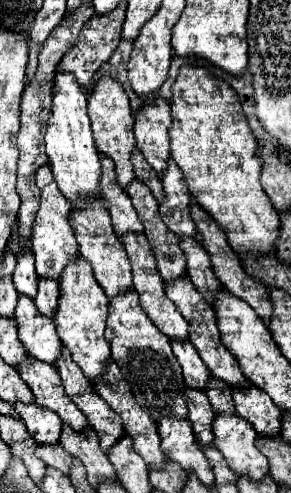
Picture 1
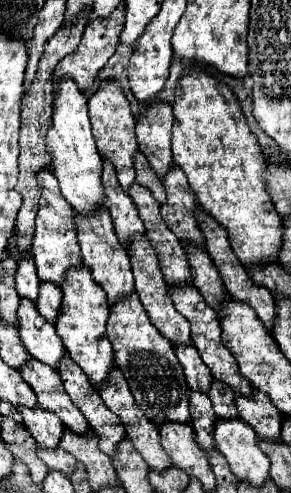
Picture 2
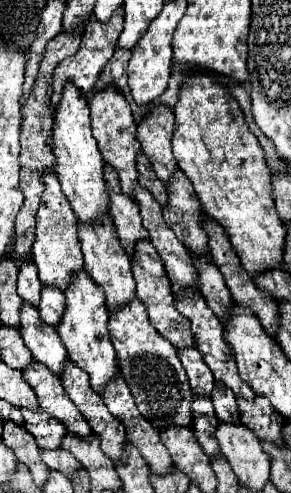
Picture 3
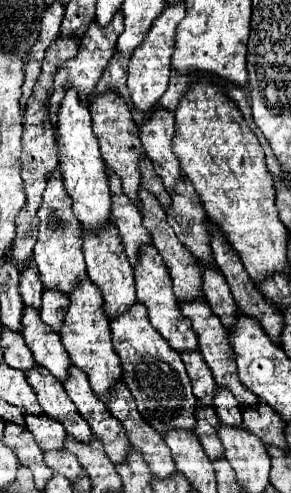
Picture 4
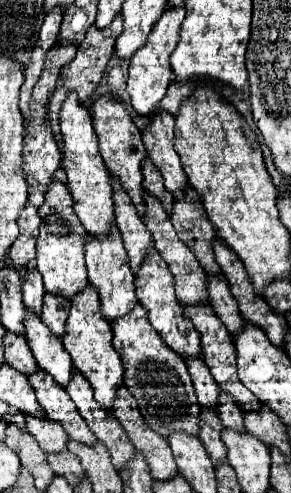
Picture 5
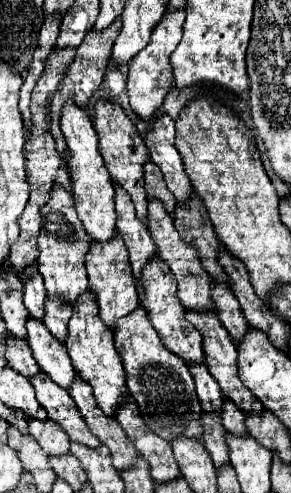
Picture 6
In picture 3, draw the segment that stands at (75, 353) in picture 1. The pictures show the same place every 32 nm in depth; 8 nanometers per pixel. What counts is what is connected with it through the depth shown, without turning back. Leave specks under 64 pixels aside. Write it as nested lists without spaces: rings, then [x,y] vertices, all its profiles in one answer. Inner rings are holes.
[[[80,272],[74,276],[72,284],[68,286],[68,290],[64,294],[66,294],[68,306],[66,306],[66,312],[64,312],[62,322],[58,326],[58,334],[68,350],[68,358],[90,376],[92,390],[102,396],[108,382],[114,380],[114,376],[120,372],[118,362],[116,362],[116,354],[112,348],[112,340],[108,336],[110,314],[106,310],[104,292],[98,288],[98,284],[94,284],[90,280],[90,276],[86,272]]]

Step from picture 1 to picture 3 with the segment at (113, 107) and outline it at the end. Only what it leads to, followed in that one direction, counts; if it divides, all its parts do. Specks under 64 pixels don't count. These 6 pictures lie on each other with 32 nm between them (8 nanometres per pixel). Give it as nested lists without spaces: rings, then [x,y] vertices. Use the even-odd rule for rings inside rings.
[[[106,88],[98,94],[94,94],[94,98],[90,100],[88,106],[90,106],[90,118],[92,118],[92,132],[94,132],[94,138],[98,140],[100,154],[102,154],[104,162],[110,164],[118,172],[122,192],[128,194],[130,198],[134,198],[134,188],[138,184],[136,156],[142,152],[142,148],[140,148],[140,142],[136,140],[136,122],[130,114],[130,106],[116,88]]]

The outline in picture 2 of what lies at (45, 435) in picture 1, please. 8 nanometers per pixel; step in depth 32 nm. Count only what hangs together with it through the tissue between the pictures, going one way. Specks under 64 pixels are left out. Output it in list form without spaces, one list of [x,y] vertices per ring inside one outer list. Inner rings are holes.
[[[20,406],[18,410],[24,418],[26,430],[34,436],[40,448],[56,448],[60,444],[60,438],[64,434],[64,424],[60,422],[60,418],[42,408]]]

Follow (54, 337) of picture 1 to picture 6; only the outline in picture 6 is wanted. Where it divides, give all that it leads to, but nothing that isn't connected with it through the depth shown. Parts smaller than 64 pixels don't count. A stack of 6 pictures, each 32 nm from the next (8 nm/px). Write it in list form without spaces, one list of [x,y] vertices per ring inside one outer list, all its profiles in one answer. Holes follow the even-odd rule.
[[[28,320],[28,344],[34,352],[34,360],[52,378],[52,382],[64,390],[70,390],[78,374],[64,344],[56,340],[40,320]]]

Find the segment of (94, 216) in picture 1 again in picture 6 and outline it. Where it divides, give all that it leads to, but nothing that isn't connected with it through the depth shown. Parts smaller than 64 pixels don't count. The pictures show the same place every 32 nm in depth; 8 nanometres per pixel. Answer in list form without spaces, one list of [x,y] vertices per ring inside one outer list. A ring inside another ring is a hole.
[[[116,236],[114,240],[106,242],[106,244],[90,244],[90,252],[86,254],[86,268],[88,268],[88,280],[90,280],[90,290],[94,292],[96,304],[100,308],[100,320],[114,330],[116,322],[124,316],[128,316],[130,312],[134,312],[140,306],[138,300],[138,292],[134,286],[134,278],[132,278],[132,268],[130,268],[130,260],[128,260],[128,252],[126,246],[122,242],[120,236]]]

